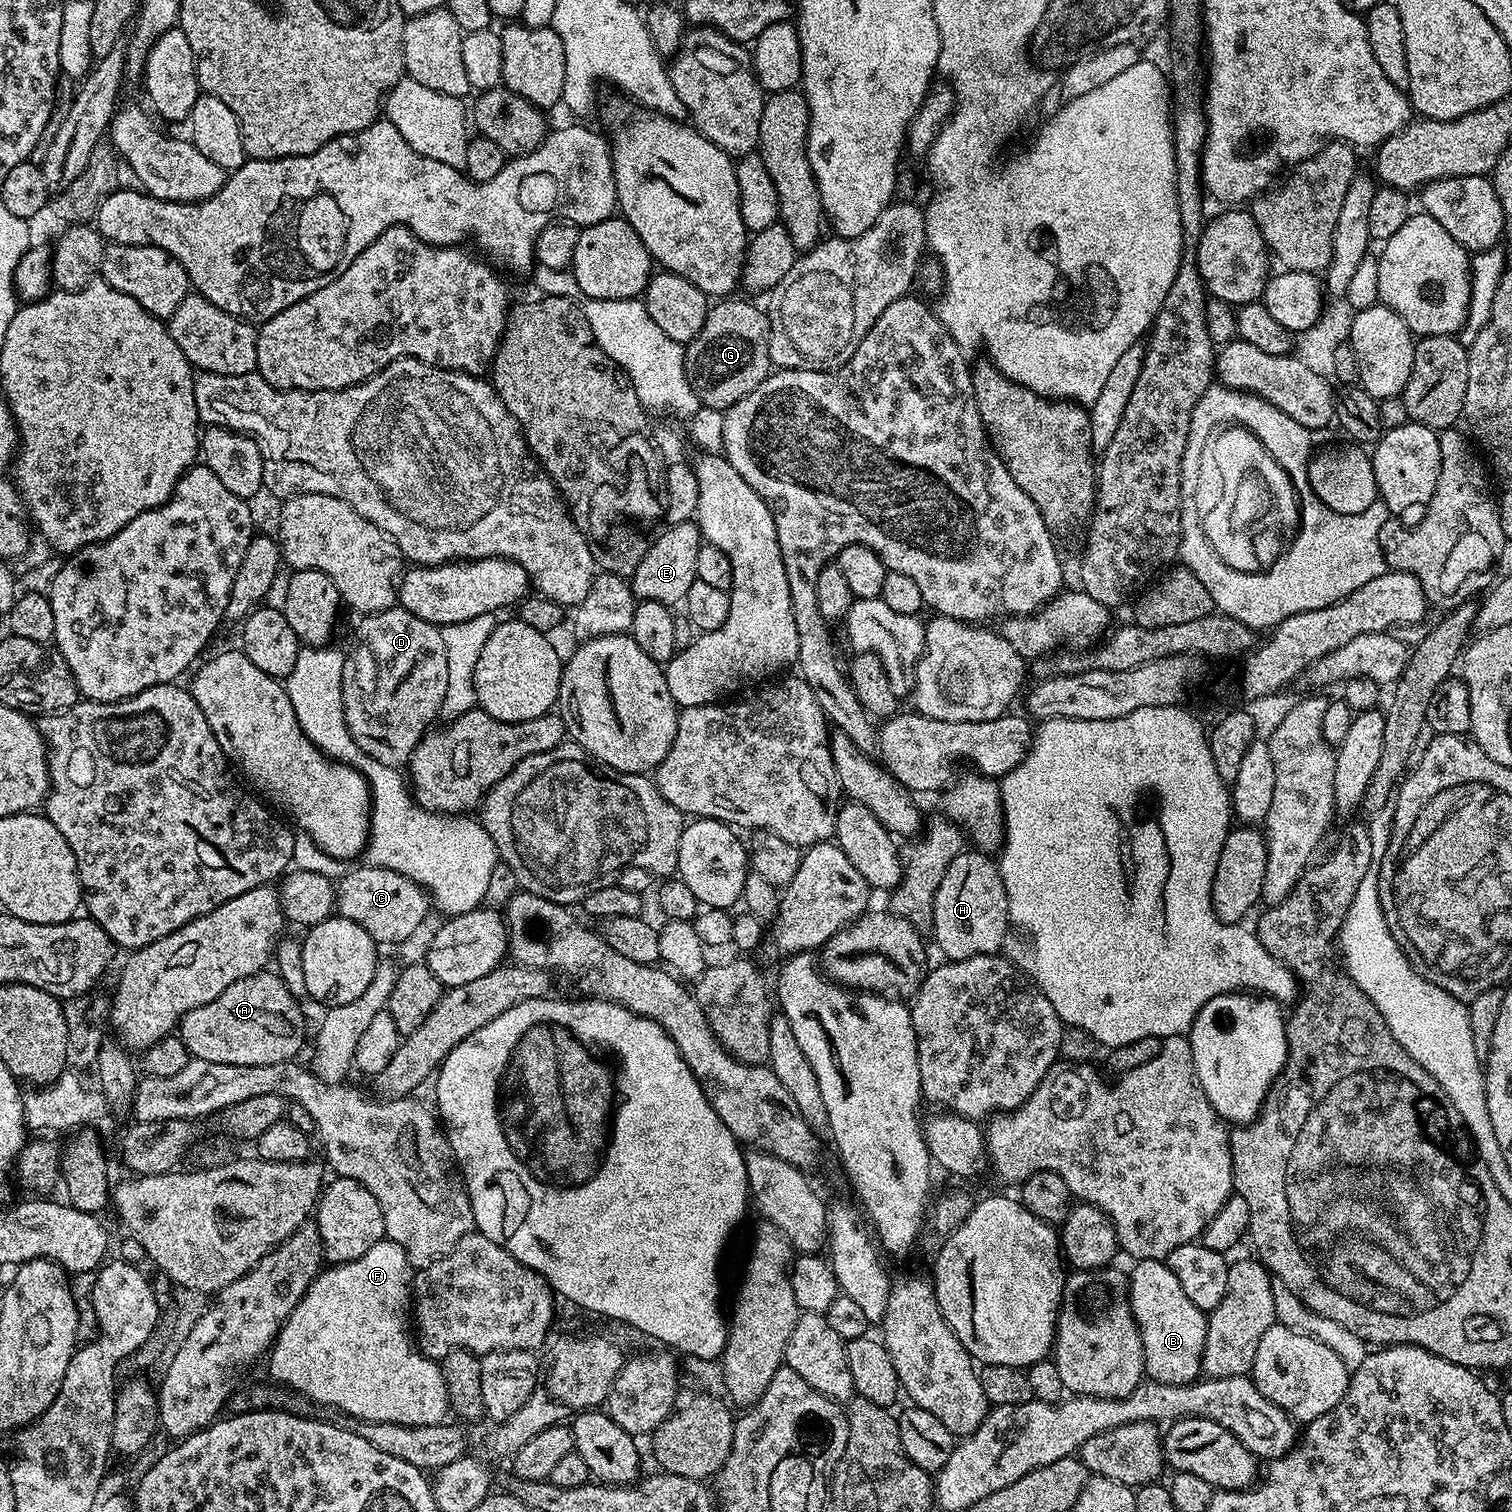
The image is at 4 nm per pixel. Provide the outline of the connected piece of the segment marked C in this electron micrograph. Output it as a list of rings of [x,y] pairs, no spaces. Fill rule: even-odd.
[[[363,866],[356,868],[353,872],[345,871],[343,875],[335,881],[336,886],[336,907],[335,911],[350,922],[358,922],[366,934],[376,941],[377,945],[400,944],[403,940],[408,940],[424,924],[424,919],[430,912],[430,896],[419,884],[415,884],[410,878],[398,874],[394,870],[385,868],[373,868]]]

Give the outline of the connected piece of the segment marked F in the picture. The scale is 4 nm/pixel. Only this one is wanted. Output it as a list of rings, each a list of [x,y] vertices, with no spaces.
[[[379,1240],[362,1258],[325,1267],[313,1280],[267,1353],[271,1379],[277,1385],[300,1393],[313,1405],[337,1408],[353,1416],[356,1422],[392,1422],[411,1428],[445,1423],[447,1416],[444,1415],[450,1412],[448,1384],[442,1378],[439,1363],[424,1355],[414,1339],[410,1327],[413,1308],[414,1269],[406,1258],[406,1250],[393,1240]]]

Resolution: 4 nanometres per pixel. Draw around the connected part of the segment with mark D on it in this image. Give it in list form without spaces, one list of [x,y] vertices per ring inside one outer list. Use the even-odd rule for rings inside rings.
[[[399,606],[381,612],[369,612],[361,615],[359,620],[352,649],[347,649],[342,666],[342,706],[346,714],[346,726],[356,745],[367,756],[382,762],[382,766],[400,770],[407,765],[420,739],[441,719],[442,698],[446,698],[448,685],[446,645],[442,642],[437,625]]]

